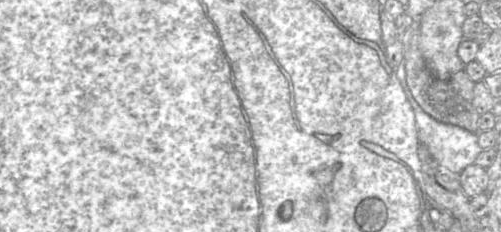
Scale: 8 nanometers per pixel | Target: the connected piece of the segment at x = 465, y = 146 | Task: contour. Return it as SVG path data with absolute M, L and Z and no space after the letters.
M405 59L396 68L395 74L404 90L410 105L414 107L416 127L420 144L424 145L437 163L447 171L459 175L467 166L475 163L477 156L483 151L478 144L478 134L464 128L439 122L429 116L414 99L406 81Z

